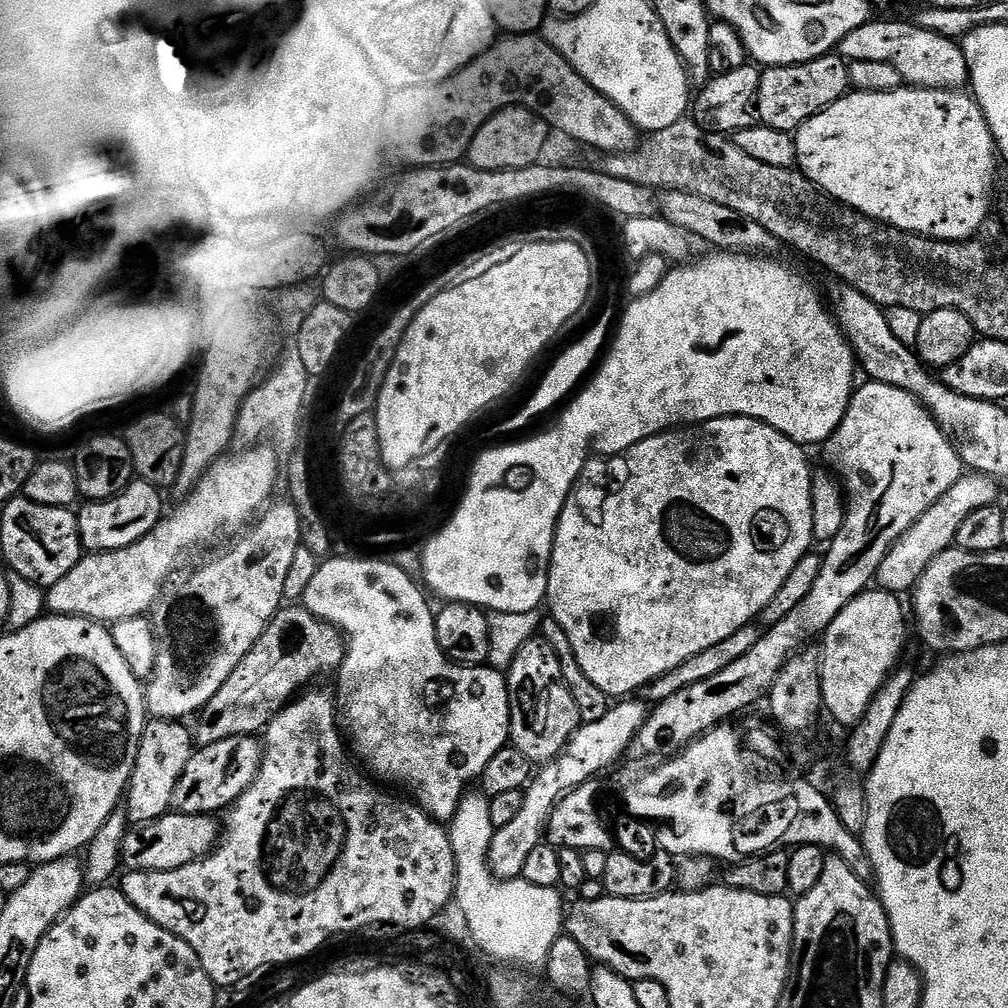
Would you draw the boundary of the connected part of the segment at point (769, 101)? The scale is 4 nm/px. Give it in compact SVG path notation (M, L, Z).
M836 54L819 56L808 64L765 67L760 92L758 88L759 119L774 130L795 133L810 118L848 95L852 83L849 67L849 61Z

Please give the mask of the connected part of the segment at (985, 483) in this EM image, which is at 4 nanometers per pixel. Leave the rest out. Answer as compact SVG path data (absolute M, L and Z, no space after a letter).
M979 474L961 476L941 500L936 502L906 534L900 536L898 542L892 544L891 550L884 556L882 566L876 572L875 583L885 592L911 593L930 566L930 562L934 562L934 558L938 558L956 544L956 535L962 522L966 522L966 518L970 518L974 510L997 503L996 488L998 489L997 481L991 476Z

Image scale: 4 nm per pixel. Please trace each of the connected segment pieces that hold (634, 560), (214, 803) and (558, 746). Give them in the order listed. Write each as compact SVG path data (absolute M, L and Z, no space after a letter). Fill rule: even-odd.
M723 416L717 420L708 420L704 424L684 426L679 430L660 432L657 436L646 438L628 449L626 455L617 455L615 457L617 460L609 466L608 472L599 472L594 466L595 463L585 464L576 487L572 489L571 496L564 504L560 519L556 521L552 564L548 567L546 604L547 607L552 607L551 619L556 620L558 626L562 626L562 630L566 630L566 635L570 637L570 646L574 646L574 658L578 658L578 666L582 666L582 674L586 674L586 678L590 678L590 682L594 682L594 686L598 686L598 690L605 692L609 698L631 697L633 694L639 693L640 689L645 688L646 685L653 684L660 676L667 675L668 672L682 666L687 660L702 654L704 650L710 650L712 646L718 646L720 642L726 642L726 638L730 638L730 634L742 630L763 613L765 606L774 598L774 594L778 594L778 590L782 590L782 582L786 582L786 578L790 578L790 570L794 570L794 566L798 566L800 559L810 551L814 544L812 539L812 473L814 468L813 465L808 465L808 456L804 452L807 451L801 445L795 444L778 430L774 430L768 424L763 424L761 420L745 416Z
M255 735L231 736L206 748L197 747L190 762L186 762L186 770L182 770L182 778L178 778L178 786L172 795L172 808L187 816L223 813L256 780L261 755L262 744Z
M543 638L526 642L526 646L518 650L518 658L514 658L506 679L512 711L511 743L534 762L556 759L581 723L578 706L564 681L554 646Z

